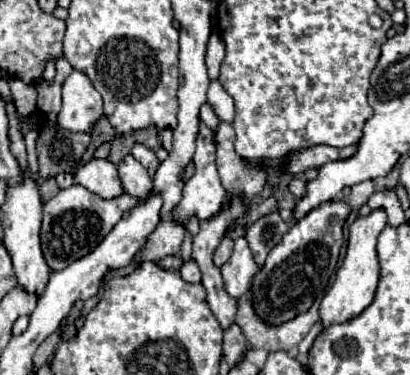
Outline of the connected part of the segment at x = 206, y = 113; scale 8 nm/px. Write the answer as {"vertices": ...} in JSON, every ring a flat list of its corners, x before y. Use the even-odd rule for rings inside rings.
{"vertices":[[205,103,200,108,200,119,214,132,216,133,217,127,220,123,220,120,214,113,212,107]]}

